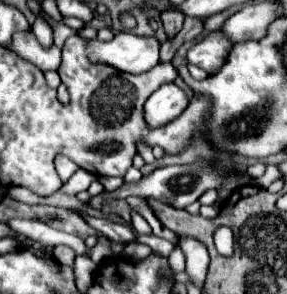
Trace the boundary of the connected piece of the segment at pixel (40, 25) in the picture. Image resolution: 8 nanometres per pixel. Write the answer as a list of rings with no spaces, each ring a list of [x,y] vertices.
[[[37,18],[35,24],[31,26],[31,30],[35,32],[37,40],[39,40],[43,46],[51,46],[51,44],[53,44],[53,32],[51,32],[51,26],[49,26],[43,18]]]

